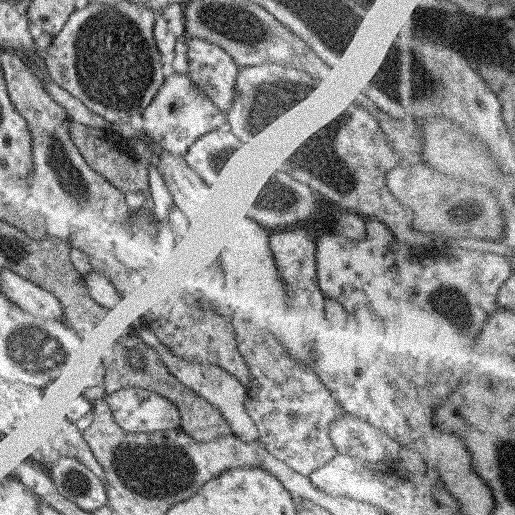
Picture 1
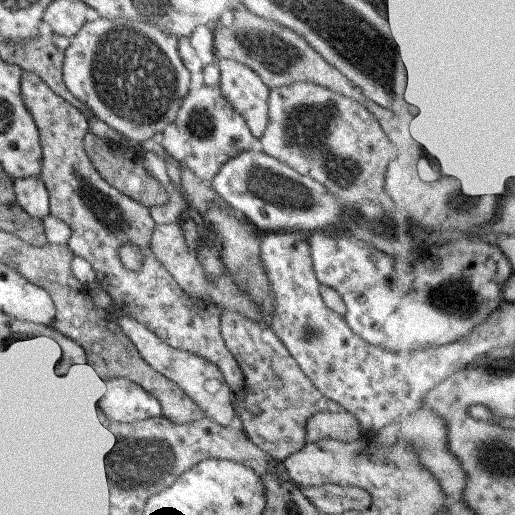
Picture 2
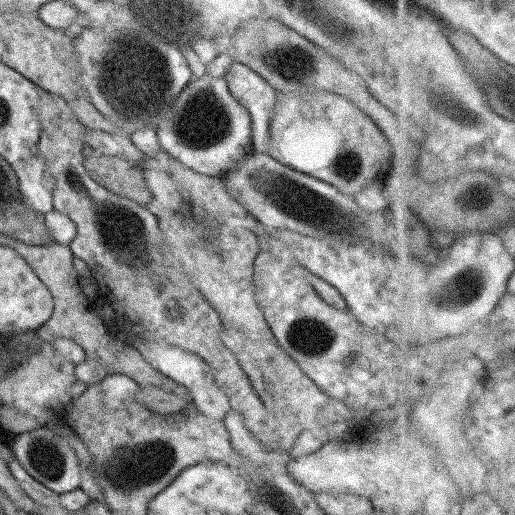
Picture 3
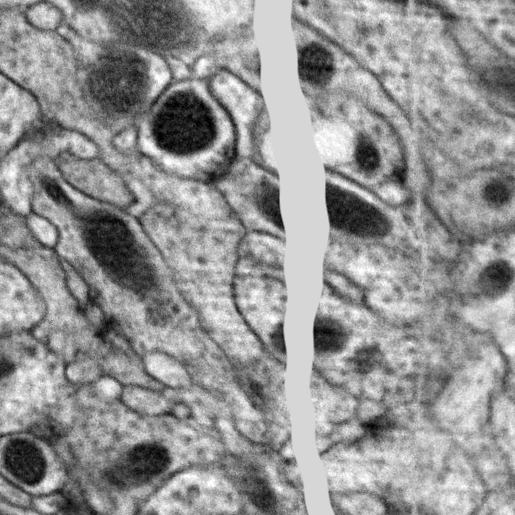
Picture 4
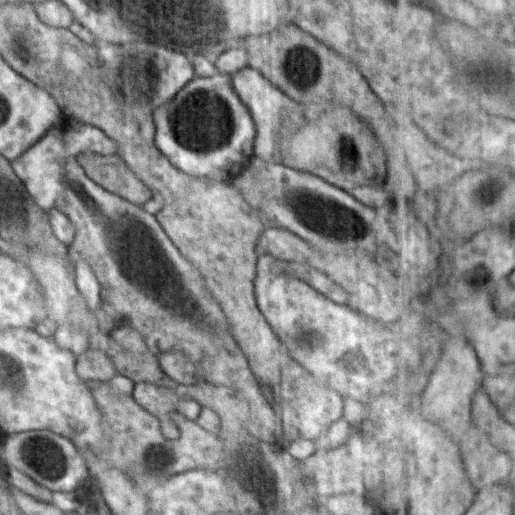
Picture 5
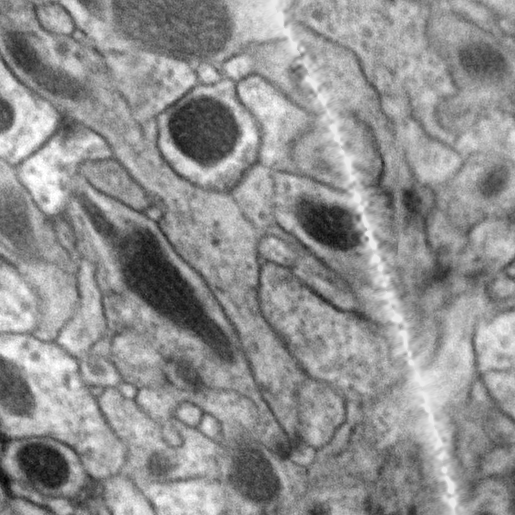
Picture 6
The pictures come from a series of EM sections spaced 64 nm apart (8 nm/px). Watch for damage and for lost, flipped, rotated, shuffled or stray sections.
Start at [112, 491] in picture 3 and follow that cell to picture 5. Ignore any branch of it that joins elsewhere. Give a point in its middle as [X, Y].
[136, 449]

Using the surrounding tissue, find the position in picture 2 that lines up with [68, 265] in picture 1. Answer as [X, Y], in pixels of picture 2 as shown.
[70, 271]

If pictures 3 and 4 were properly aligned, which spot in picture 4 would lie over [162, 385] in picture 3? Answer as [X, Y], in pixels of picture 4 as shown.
[149, 387]

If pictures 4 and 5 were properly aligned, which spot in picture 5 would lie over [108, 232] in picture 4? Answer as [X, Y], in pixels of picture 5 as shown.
[126, 229]

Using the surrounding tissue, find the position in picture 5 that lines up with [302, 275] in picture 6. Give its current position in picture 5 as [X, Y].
[300, 268]

